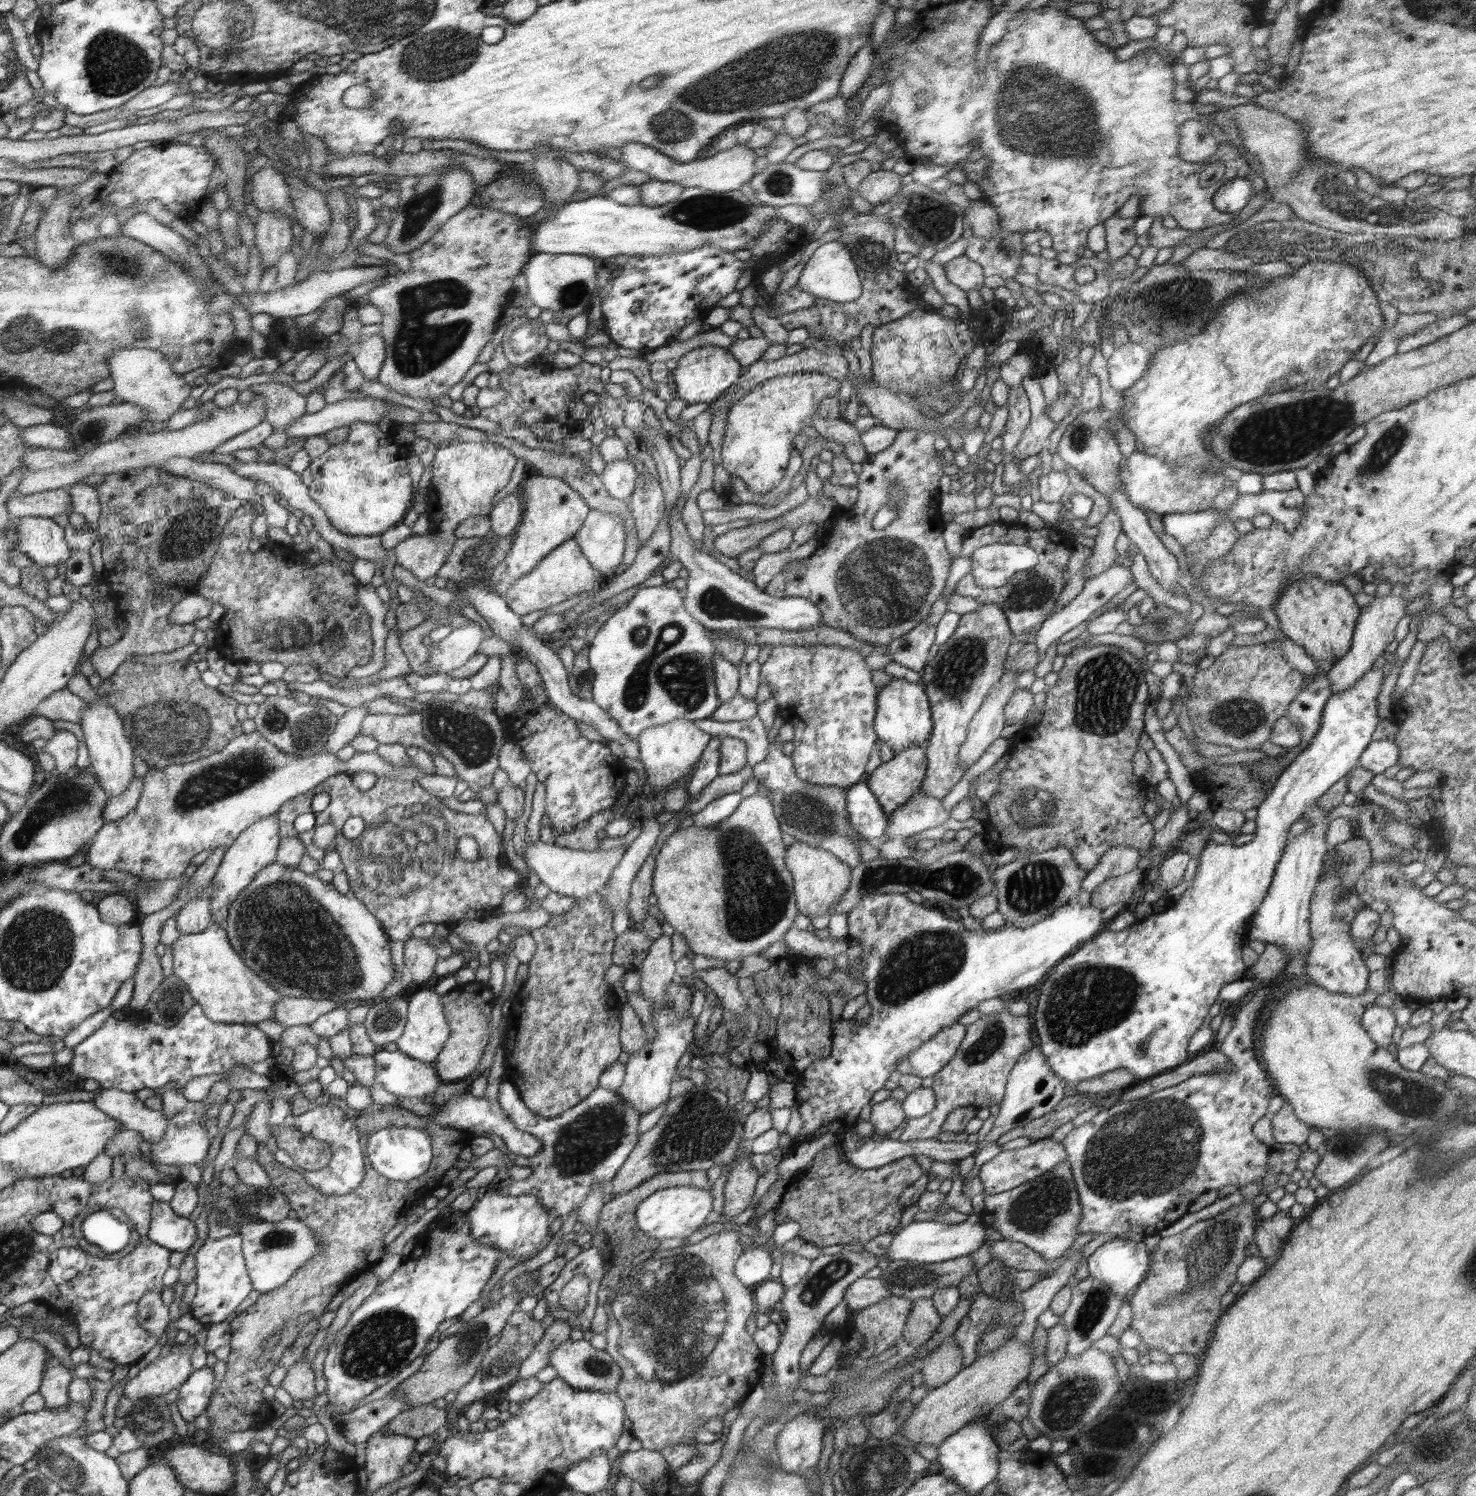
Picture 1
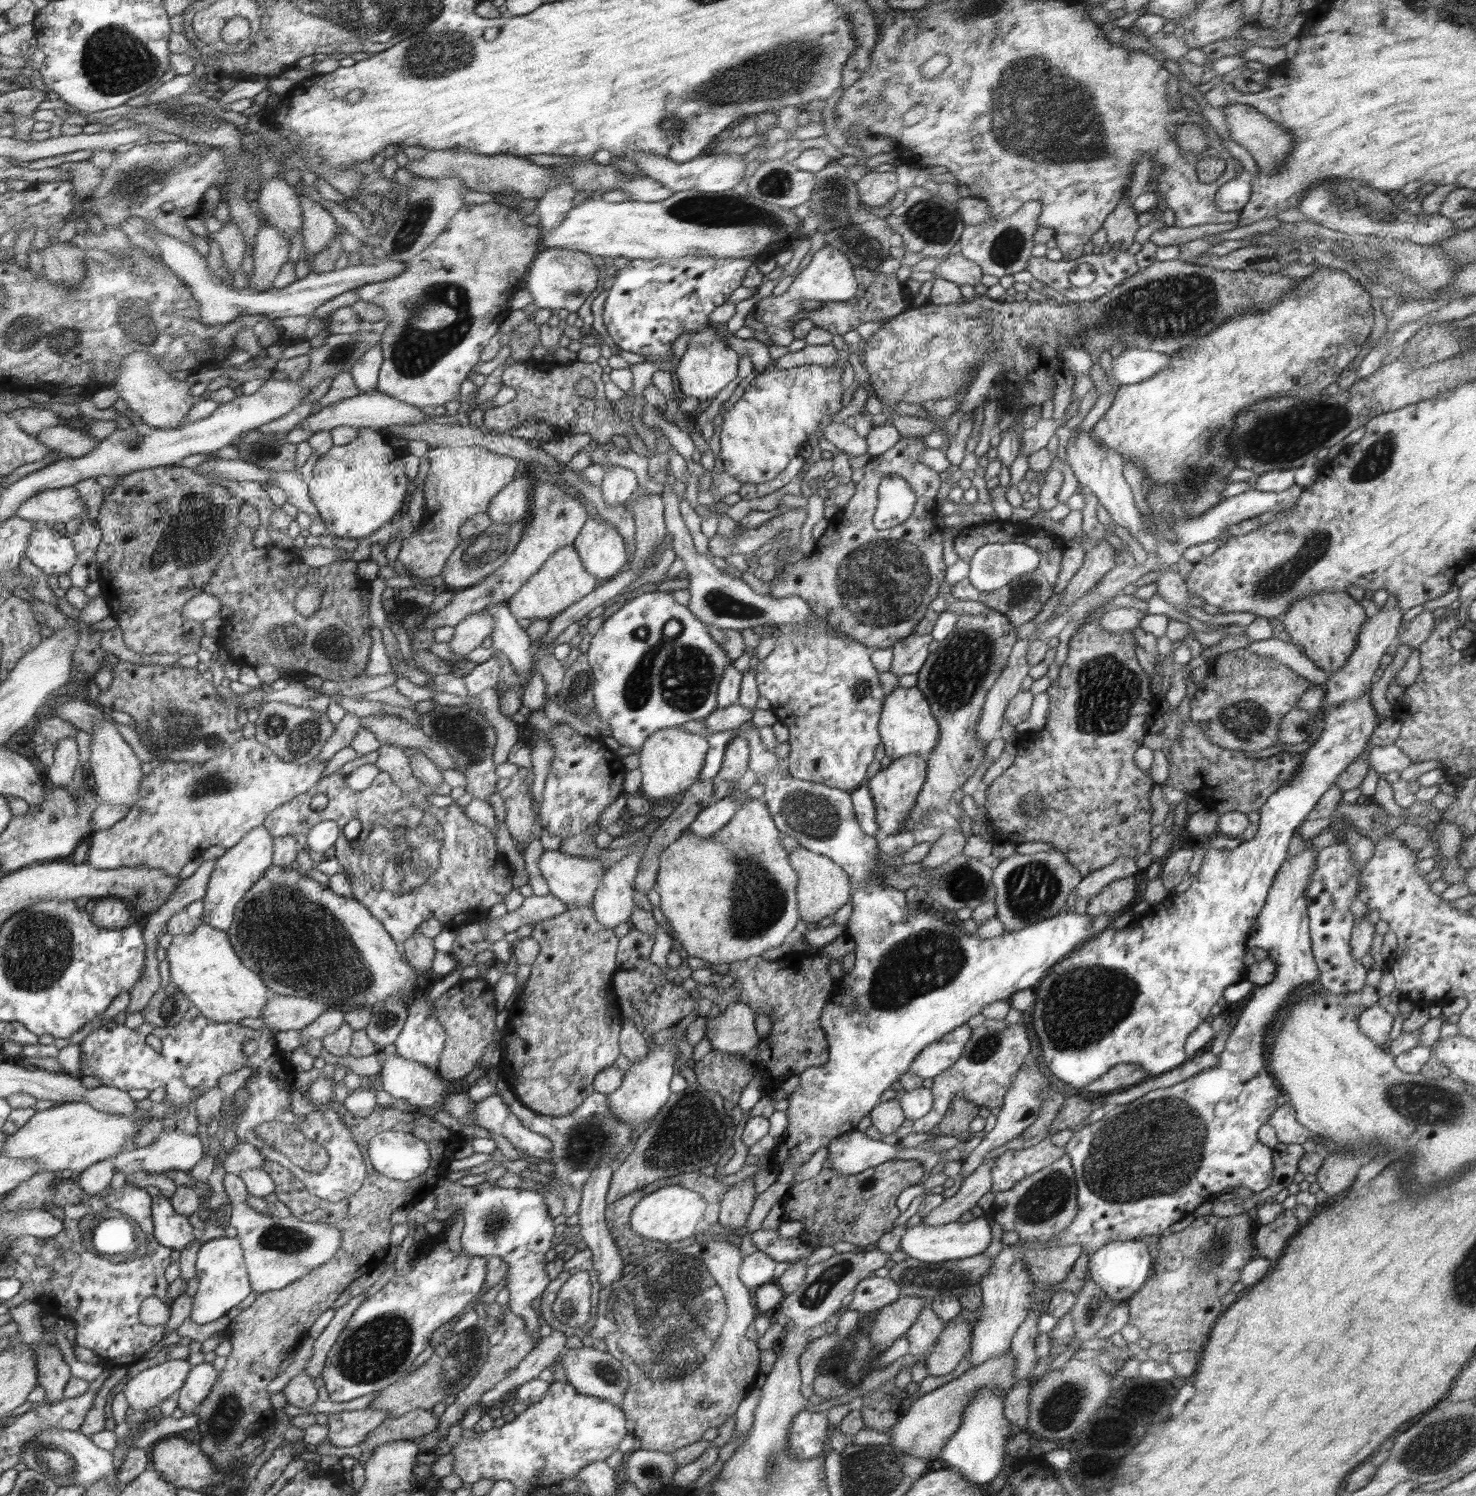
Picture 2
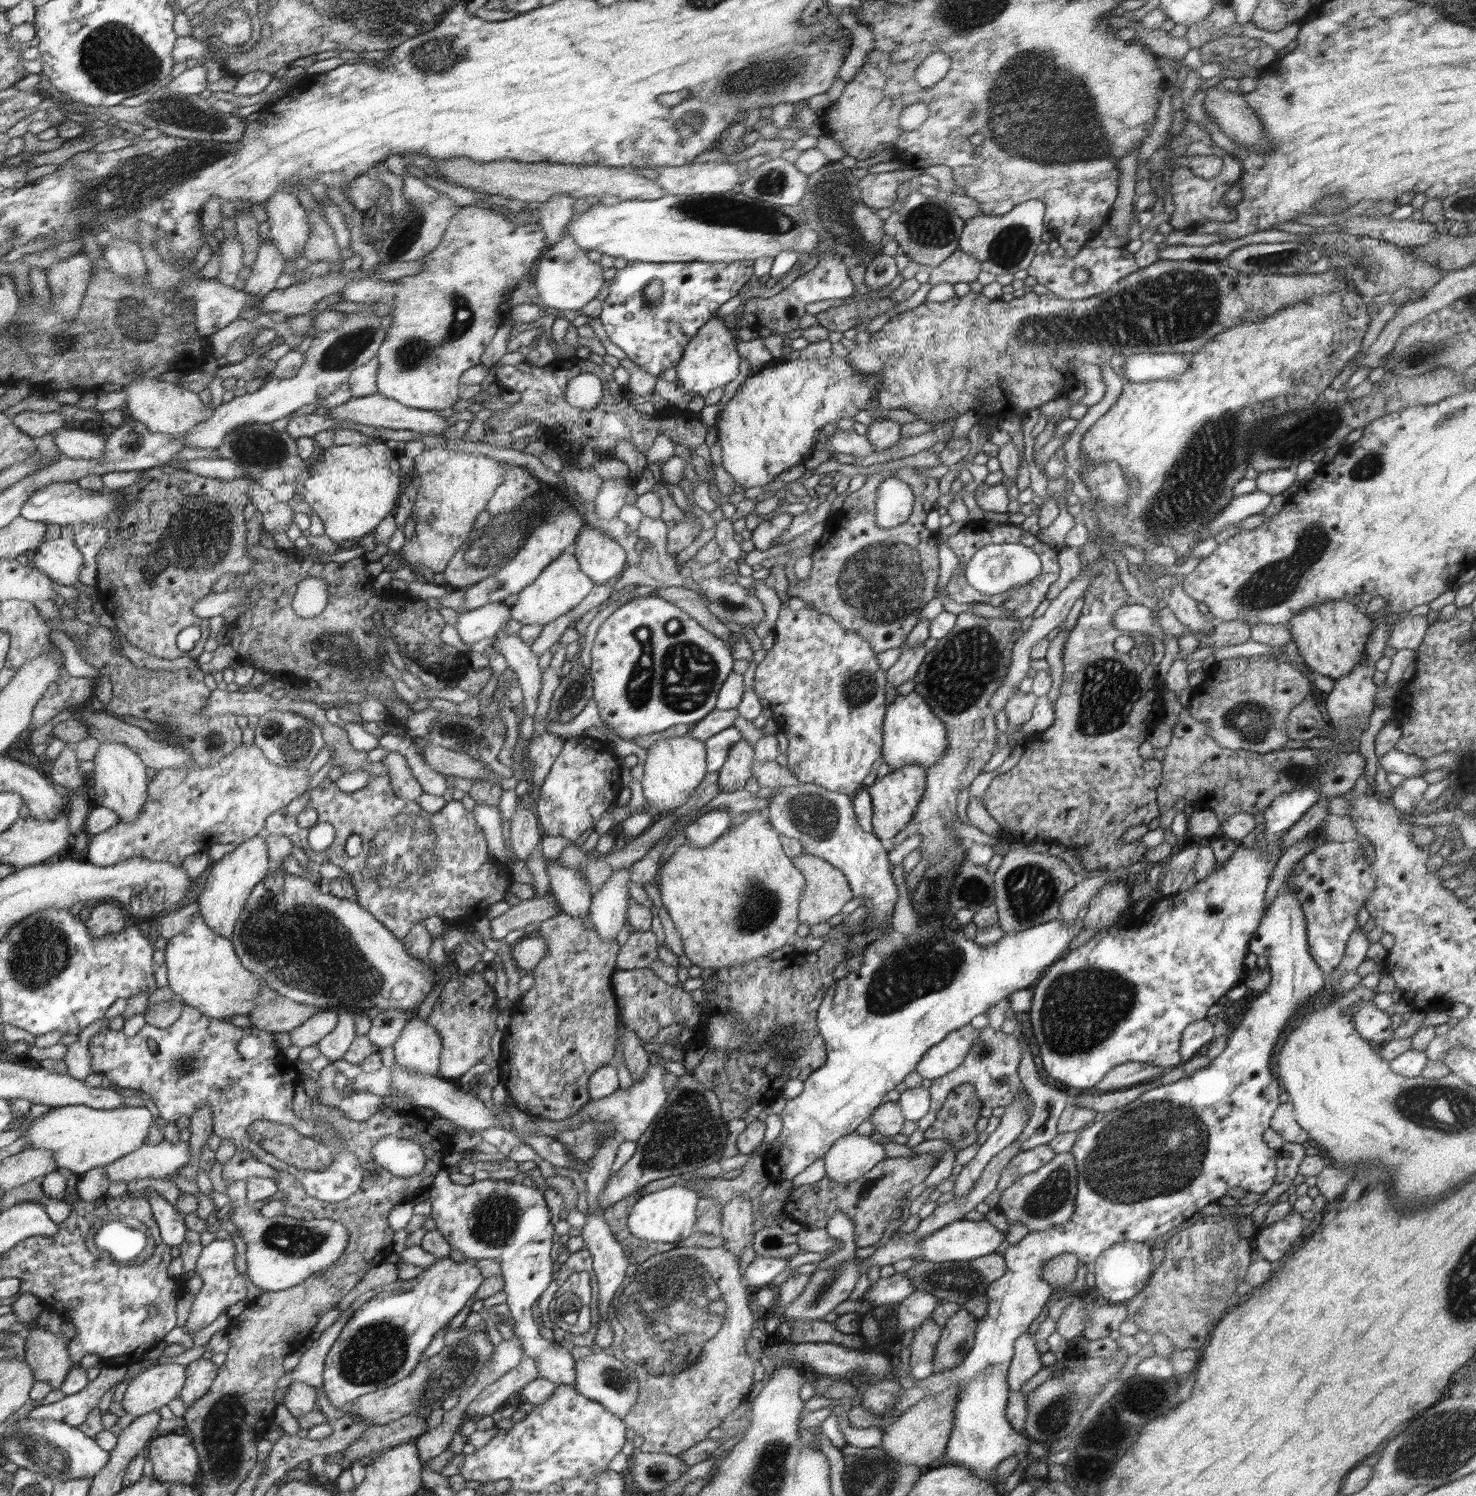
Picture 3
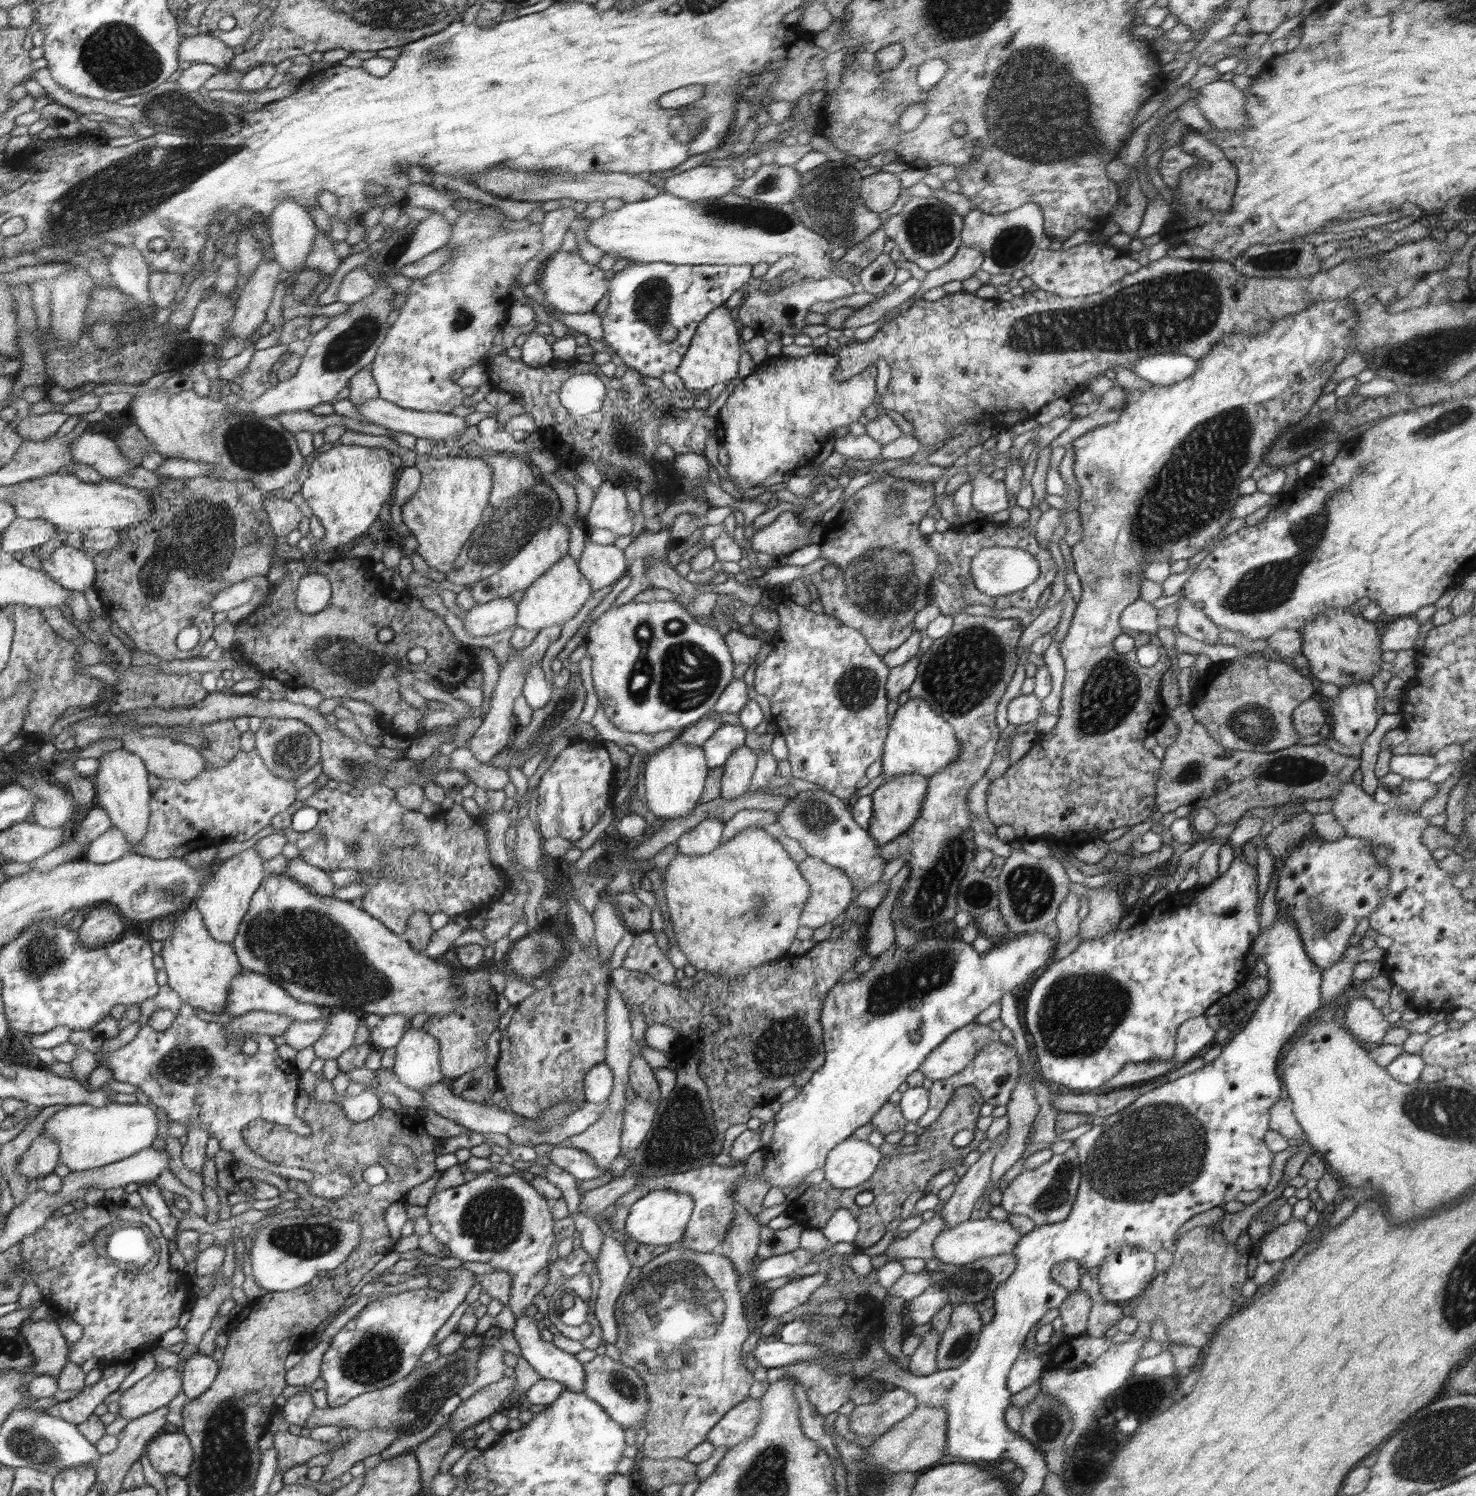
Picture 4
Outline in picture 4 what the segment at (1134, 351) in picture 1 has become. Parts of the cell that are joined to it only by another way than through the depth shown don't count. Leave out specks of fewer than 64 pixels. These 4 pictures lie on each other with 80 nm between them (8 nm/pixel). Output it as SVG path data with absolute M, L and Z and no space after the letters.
M1156 354L1141 358L1130 368L1132 372L1151 384L1162 386L1176 384L1192 376L1197 360L1182 354Z

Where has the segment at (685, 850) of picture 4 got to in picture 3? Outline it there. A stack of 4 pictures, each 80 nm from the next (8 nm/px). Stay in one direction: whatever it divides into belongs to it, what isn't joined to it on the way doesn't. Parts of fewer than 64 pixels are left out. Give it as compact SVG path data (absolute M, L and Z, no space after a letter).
M721 808L705 812L694 824L685 826L687 843L694 849L708 848L729 830L731 819L729 812Z

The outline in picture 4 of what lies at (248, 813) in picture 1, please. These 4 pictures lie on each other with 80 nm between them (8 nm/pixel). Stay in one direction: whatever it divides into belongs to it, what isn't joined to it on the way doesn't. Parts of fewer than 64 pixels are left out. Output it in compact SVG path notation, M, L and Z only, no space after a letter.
M256 750L248 753L239 751L237 757L228 765L223 768L205 770L190 782L175 778L162 778L161 785L152 794L152 814L149 816L145 838L137 844L131 844L125 832L112 826L87 845L83 859L96 864L108 864L130 853L153 857L154 860L182 858L193 850L218 846L224 842L248 840L296 802L298 790L294 786L295 781L296 778L286 780L277 776L269 766L266 766L264 758L261 757L261 754L256 753Z

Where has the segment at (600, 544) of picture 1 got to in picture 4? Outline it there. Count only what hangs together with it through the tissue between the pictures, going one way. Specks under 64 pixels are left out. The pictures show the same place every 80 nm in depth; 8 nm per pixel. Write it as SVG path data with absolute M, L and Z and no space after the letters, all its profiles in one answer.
M589 536L586 537L579 564L595 591L616 584L626 575L629 566L622 549L613 544L596 545Z

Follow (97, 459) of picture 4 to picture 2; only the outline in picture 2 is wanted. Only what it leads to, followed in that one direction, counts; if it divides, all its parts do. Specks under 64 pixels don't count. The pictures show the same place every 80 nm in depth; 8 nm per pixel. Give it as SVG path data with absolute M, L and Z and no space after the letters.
M68 425L45 428L42 432L35 434L35 437L48 448L70 458L90 454L97 447L97 440L93 439L92 435Z

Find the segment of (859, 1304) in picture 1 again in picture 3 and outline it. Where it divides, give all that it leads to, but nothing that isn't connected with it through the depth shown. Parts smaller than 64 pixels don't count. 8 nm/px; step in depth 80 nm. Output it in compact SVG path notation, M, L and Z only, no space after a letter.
M902 1273L893 1274L888 1278L880 1278L874 1285L868 1287L863 1299L873 1308L880 1305L895 1305L908 1298L915 1291L913 1280L908 1275Z

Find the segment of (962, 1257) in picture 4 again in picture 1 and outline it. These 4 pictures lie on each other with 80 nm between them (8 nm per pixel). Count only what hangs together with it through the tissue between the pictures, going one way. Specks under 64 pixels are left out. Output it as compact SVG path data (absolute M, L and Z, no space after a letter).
M981 1214L968 1215L967 1220L958 1224L944 1222L915 1222L908 1224L898 1234L891 1236L892 1243L888 1249L888 1256L893 1260L913 1260L918 1262L944 1262L961 1256L969 1256L976 1252L986 1240L986 1229Z

